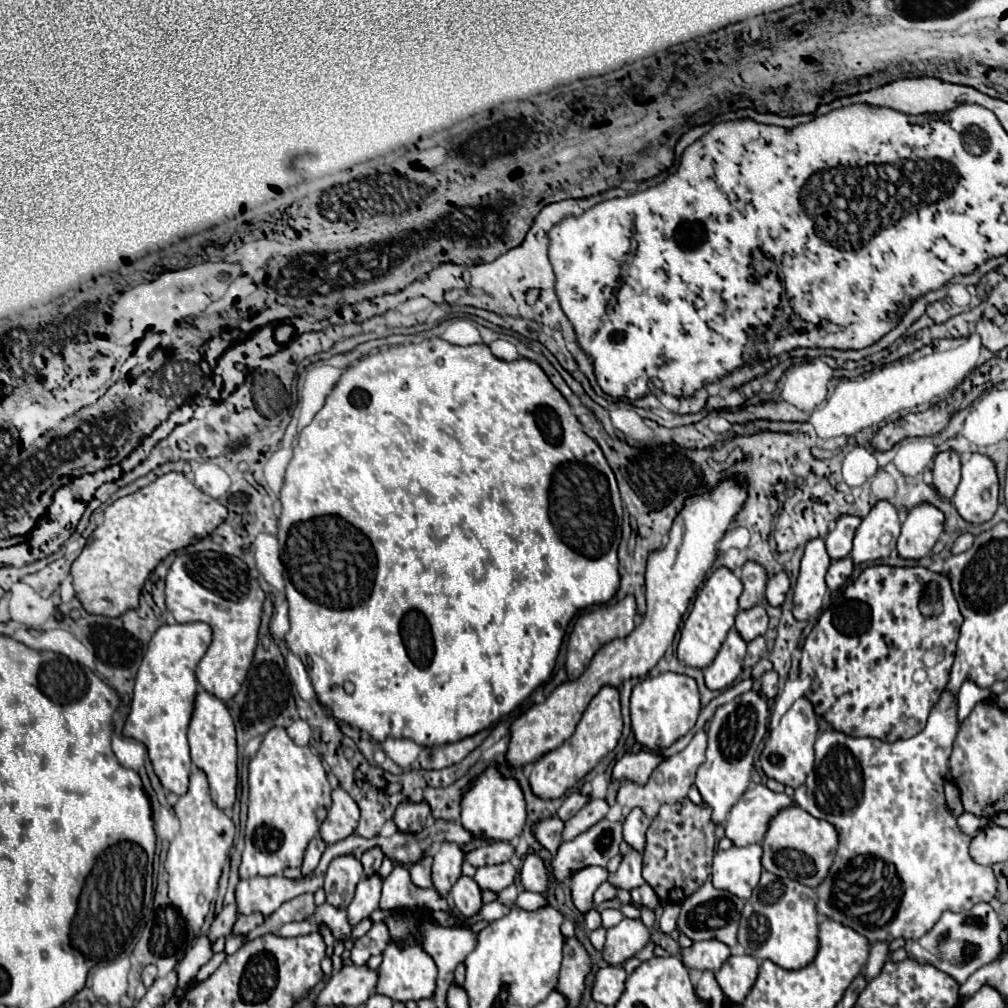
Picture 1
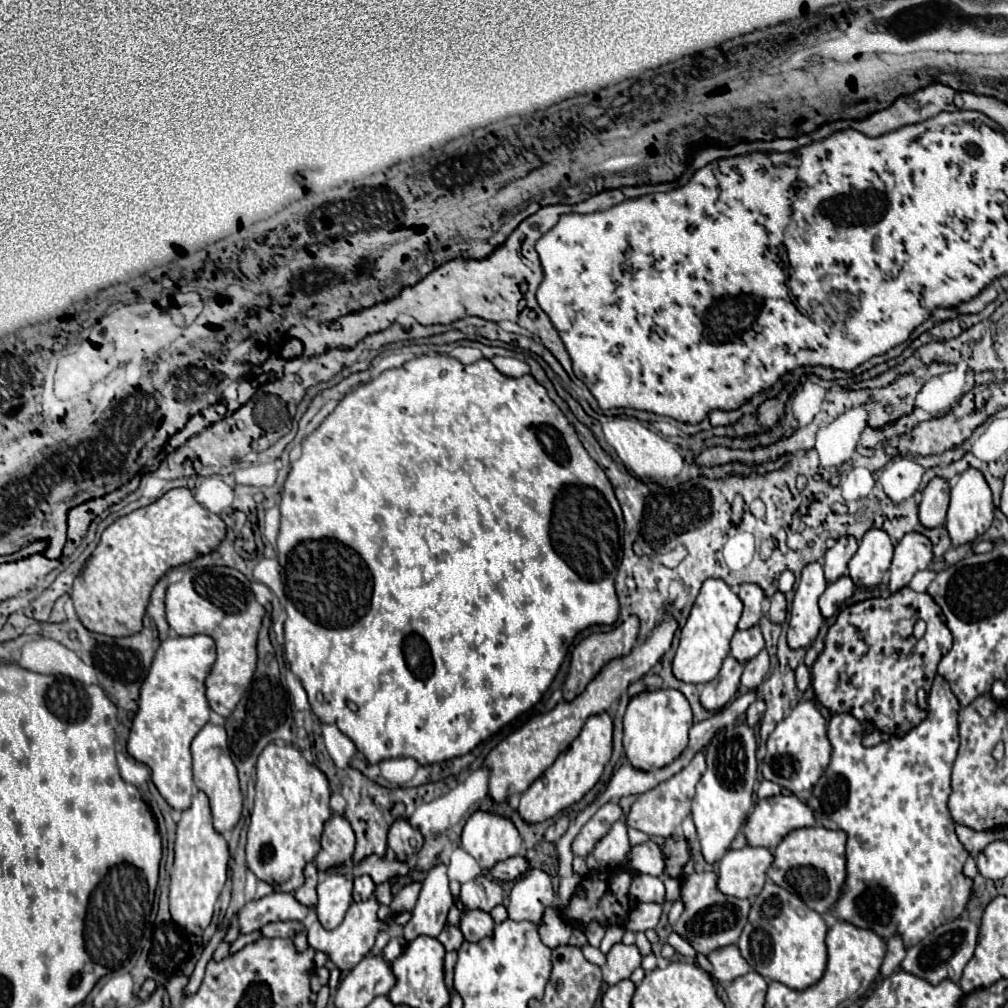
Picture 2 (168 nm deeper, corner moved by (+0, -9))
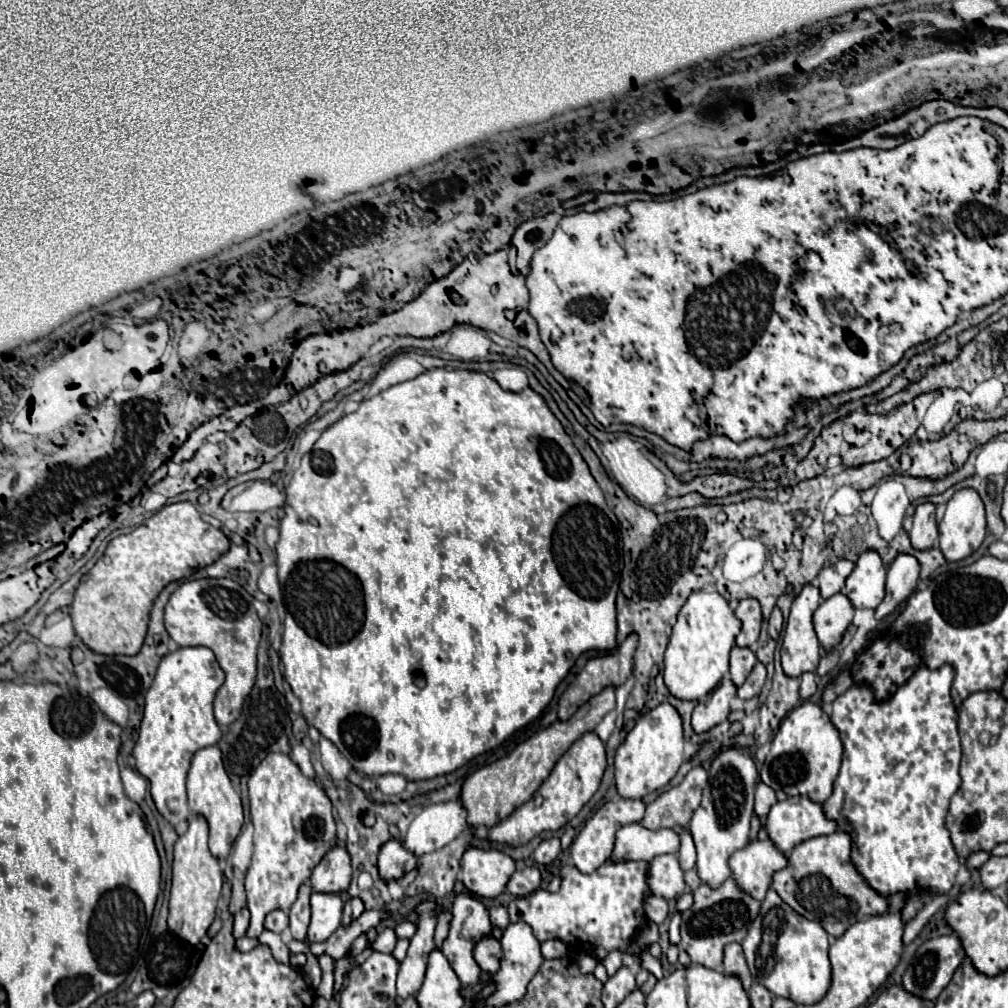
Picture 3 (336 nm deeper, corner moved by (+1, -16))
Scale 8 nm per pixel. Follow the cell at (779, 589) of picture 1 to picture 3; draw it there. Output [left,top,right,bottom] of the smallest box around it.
[768,606,784,640]

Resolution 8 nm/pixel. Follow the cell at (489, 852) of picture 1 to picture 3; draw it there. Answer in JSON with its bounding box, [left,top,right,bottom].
[508,868,540,898]

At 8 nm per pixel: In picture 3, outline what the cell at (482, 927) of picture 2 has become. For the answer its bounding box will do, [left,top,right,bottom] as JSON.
[474,936,502,972]

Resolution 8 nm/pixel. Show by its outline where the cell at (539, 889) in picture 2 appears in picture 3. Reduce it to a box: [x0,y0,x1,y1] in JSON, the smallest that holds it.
[508,860,652,960]

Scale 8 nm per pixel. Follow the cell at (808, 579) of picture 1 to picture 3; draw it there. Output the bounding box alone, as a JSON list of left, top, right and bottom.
[780,584,822,678]

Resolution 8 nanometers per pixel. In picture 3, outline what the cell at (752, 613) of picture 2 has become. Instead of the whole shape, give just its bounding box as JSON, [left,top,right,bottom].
[736,598,762,648]

